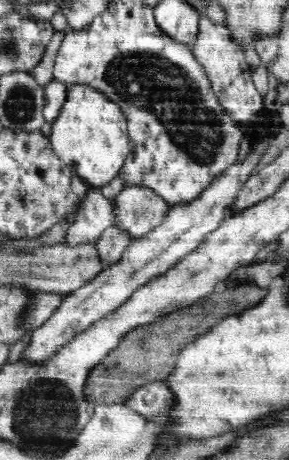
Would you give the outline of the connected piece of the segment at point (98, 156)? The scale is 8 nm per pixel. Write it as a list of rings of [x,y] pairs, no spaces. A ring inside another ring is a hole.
[[[88,84],[68,86],[66,102],[51,125],[49,139],[58,158],[68,164],[90,188],[100,190],[119,176],[130,152],[127,118],[108,96]]]

